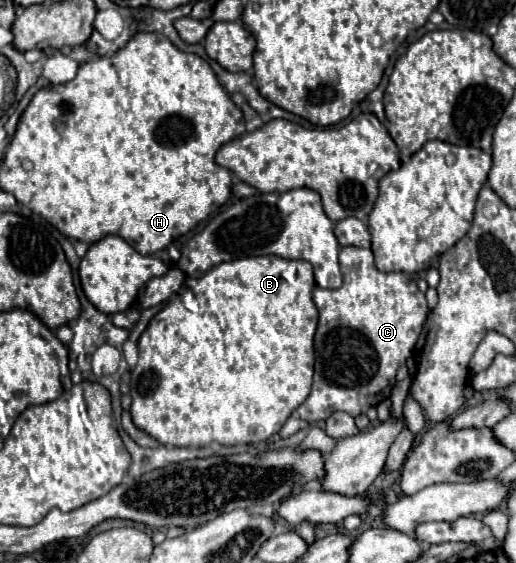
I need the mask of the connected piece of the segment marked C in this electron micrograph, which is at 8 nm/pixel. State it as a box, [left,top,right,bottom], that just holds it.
[297,246,429,422]

